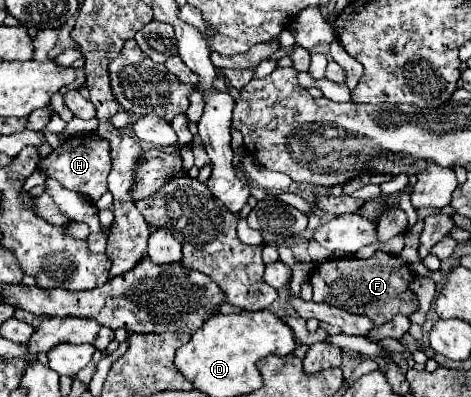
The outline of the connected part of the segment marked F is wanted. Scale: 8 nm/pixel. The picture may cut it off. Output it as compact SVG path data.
M375 252L373 258L333 258L321 262L311 272L313 302L325 302L353 314L369 316L377 326L389 322L395 314L413 314L419 306L417 296L409 290L413 272L397 258L385 252Z

